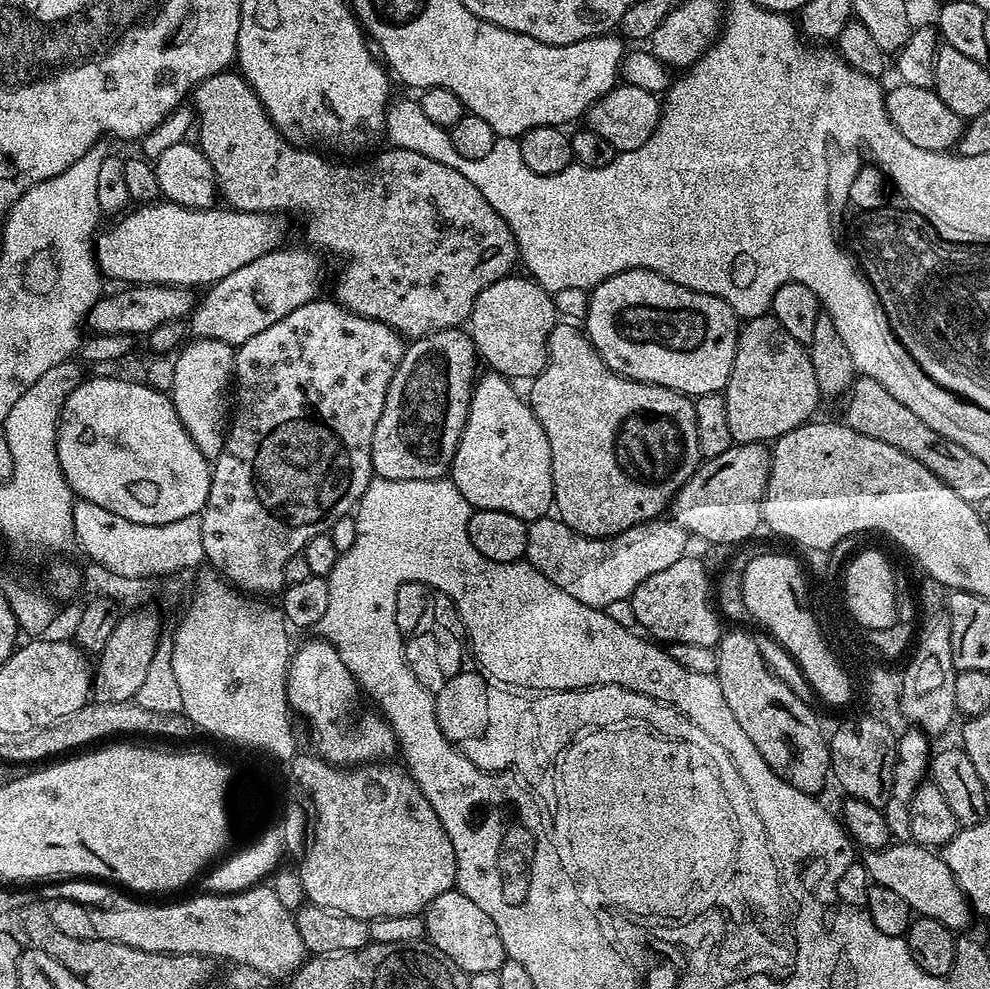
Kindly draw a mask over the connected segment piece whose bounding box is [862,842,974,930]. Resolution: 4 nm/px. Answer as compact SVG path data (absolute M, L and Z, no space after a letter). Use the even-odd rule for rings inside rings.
M890 842L885 848L874 848L863 853L862 863L873 884L886 886L896 891L912 907L916 916L934 918L942 926L953 930L964 930L974 912L964 891L958 886L954 874L946 866L944 859L933 849L915 842Z

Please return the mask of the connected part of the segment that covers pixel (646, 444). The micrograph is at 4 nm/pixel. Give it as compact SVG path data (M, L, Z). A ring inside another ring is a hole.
M557 322L554 330L550 330L548 361L544 369L537 376L532 377L530 381L532 389L526 392L526 399L546 434L546 442L550 442L550 466L554 482L552 499L555 515L563 520L566 526L570 526L583 536L593 536L594 538L617 536L620 532L630 530L635 524L645 524L647 520L657 519L663 513L660 511L663 508L665 511L671 505L676 492L695 474L702 463L702 457L698 450L698 422L694 422L694 403L683 392L675 392L666 386L647 384L619 376L617 372L610 370L610 366L606 366L606 362L602 362L598 350L594 350L594 346L588 341L588 333L577 325L576 328L572 324Z

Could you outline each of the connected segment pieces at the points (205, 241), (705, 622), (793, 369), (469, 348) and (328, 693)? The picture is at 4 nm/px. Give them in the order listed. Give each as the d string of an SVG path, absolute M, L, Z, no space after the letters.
M167 202L140 204L137 209L137 212L128 210L113 219L116 221L94 240L96 264L100 267L101 277L109 281L121 280L119 283L124 286L173 284L176 288L200 290L217 284L226 278L226 274L234 274L234 270L246 266L246 262L254 262L254 258L262 258L262 254L275 252L285 243L282 216L270 212L237 212L227 206L183 208Z
M686 554L678 558L678 562L666 566L666 570L650 574L642 586L633 590L630 599L637 625L653 641L665 645L694 642L694 646L707 648L719 645L722 620L714 607L714 584L709 572L703 568L702 560L695 555L692 557L692 554Z
M771 314L743 321L734 354L734 366L728 385L724 387L726 415L730 421L730 434L737 444L765 444L775 442L790 430L809 423L816 412L816 403L822 400L809 349L799 344Z
M463 327L447 328L415 337L405 347L404 357L390 378L382 418L374 426L372 470L381 480L439 480L449 475L452 459L468 417L472 389L477 379L478 353L471 335Z
M317 638L291 653L287 690L289 709L297 717L300 715L312 731L315 755L337 766L384 762L397 755L392 727L375 707L362 699L360 685L350 674L346 662L342 662L336 647L327 640Z

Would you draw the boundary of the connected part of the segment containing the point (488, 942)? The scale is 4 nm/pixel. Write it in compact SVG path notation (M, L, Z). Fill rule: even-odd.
M458 890L438 894L434 902L430 902L424 909L424 934L427 943L432 944L450 962L454 962L462 971L473 972L499 972L506 959L502 938L498 938L498 926L475 902L470 902L466 894Z

